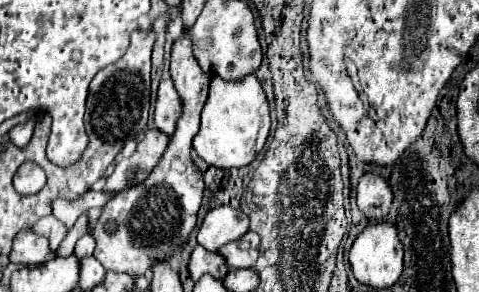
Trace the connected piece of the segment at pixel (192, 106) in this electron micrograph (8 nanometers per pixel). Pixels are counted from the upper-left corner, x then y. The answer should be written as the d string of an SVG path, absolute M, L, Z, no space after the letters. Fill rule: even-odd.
M183 31L183 35L173 43L171 79L183 101L183 115L177 121L177 129L167 145L167 151L163 153L155 171L143 183L117 193L103 207L99 223L95 223L95 227L89 227L89 233L97 241L95 259L105 269L115 273L147 273L153 259L171 257L173 249L181 247L187 241L189 233L195 229L197 223L197 211L203 199L203 177L193 165L189 151L195 131L199 131L199 113L205 105L211 77L203 75L203 69L193 55L189 31ZM107 221L117 223L117 233L105 233L103 225Z

